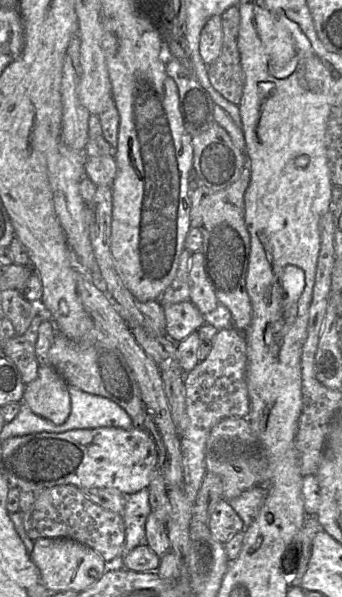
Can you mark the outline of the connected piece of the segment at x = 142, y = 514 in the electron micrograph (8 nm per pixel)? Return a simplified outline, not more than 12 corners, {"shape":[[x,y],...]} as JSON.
{"shape":[[149,490],[127,494],[122,554],[106,571],[124,568],[123,556],[146,544]]}

